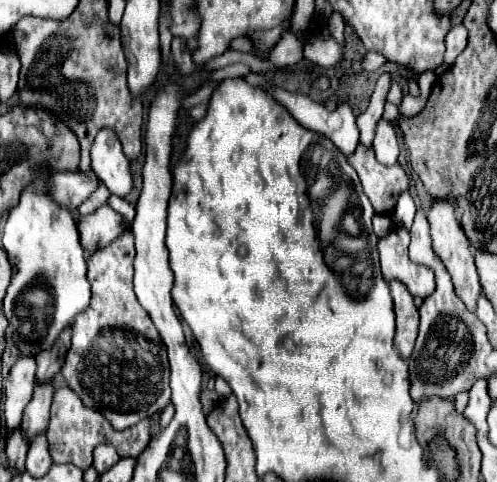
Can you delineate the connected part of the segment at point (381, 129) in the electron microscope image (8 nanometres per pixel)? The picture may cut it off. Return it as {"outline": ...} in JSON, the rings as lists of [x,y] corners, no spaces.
{"outline":[[[379,119],[375,127],[375,139],[373,139],[375,157],[383,165],[393,165],[399,157],[399,143],[397,143],[397,131],[395,125],[387,119]]]}

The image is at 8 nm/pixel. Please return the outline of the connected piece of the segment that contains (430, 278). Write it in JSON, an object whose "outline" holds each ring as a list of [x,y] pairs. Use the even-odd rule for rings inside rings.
{"outline":[[[393,227],[391,233],[379,239],[379,255],[381,255],[381,271],[385,281],[399,279],[411,295],[427,297],[435,289],[435,275],[429,267],[413,263],[407,255],[409,247],[409,231],[401,227]]]}

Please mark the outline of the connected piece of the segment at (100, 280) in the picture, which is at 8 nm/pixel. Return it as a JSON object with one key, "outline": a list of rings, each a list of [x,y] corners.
{"outline":[[[129,229],[109,247],[91,255],[87,263],[91,305],[71,325],[71,349],[61,369],[79,399],[87,407],[101,411],[115,429],[133,427],[141,419],[161,413],[171,403],[167,349],[149,313],[133,293],[133,257],[135,245]]]}

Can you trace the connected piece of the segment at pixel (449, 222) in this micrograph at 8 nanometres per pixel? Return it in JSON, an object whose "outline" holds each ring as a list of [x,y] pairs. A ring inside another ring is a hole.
{"outline":[[[435,201],[427,219],[429,219],[429,225],[431,225],[431,237],[433,237],[435,253],[441,257],[441,261],[449,269],[449,273],[453,277],[455,291],[461,297],[461,301],[467,305],[469,311],[475,311],[477,297],[481,295],[481,285],[479,285],[479,275],[477,275],[475,263],[473,263],[473,255],[471,255],[471,249],[469,249],[469,241],[467,241],[461,225],[457,221],[455,205],[449,203],[449,201]]]}

